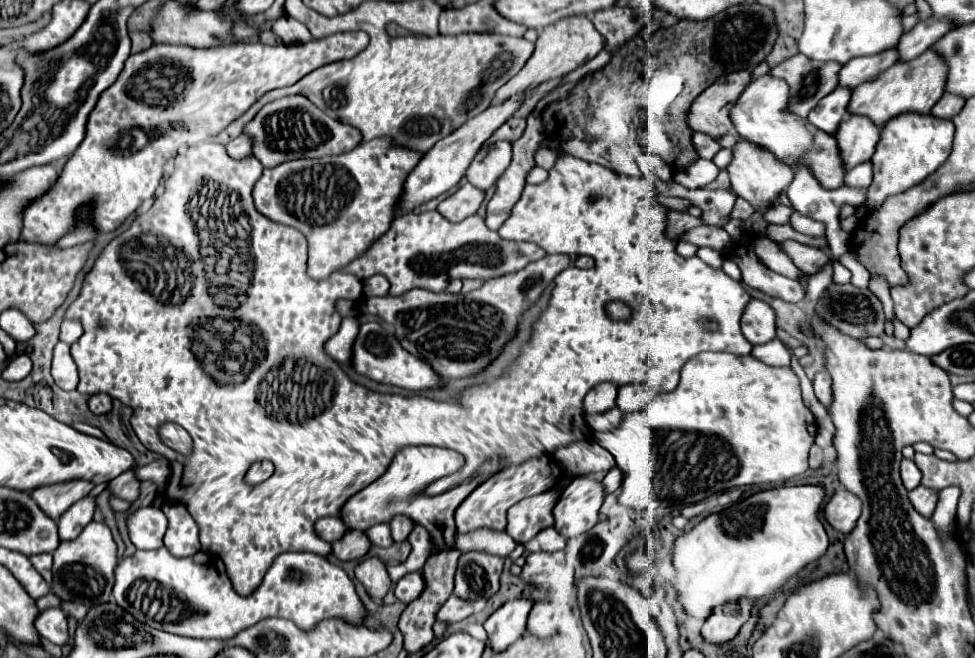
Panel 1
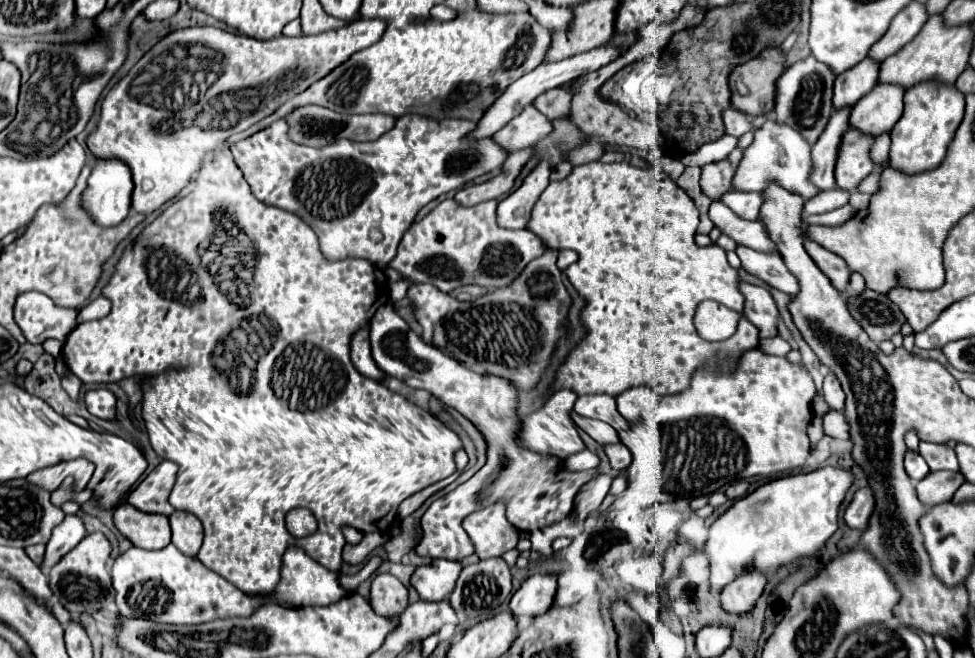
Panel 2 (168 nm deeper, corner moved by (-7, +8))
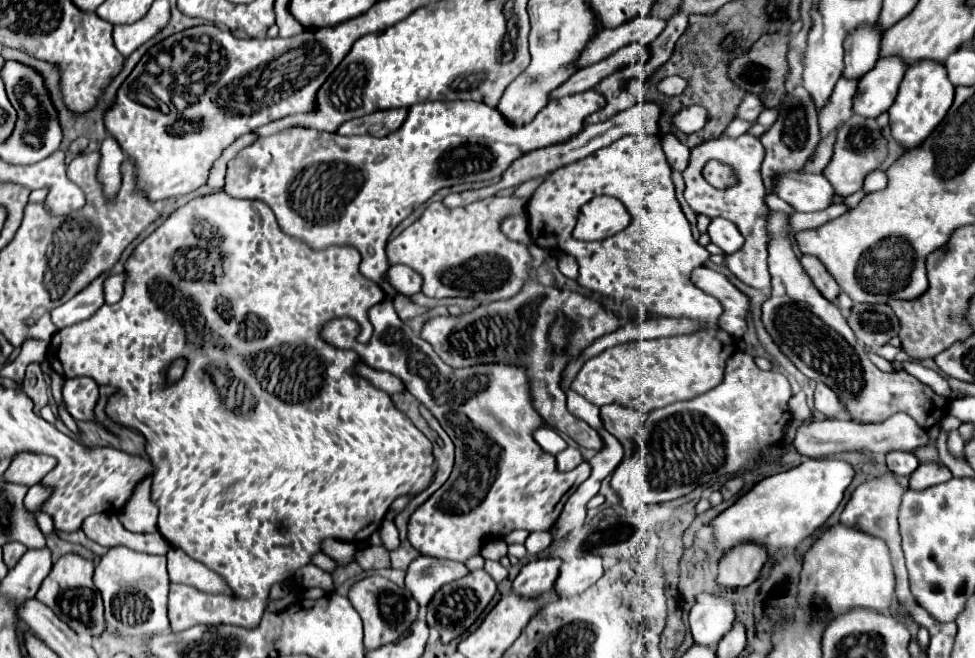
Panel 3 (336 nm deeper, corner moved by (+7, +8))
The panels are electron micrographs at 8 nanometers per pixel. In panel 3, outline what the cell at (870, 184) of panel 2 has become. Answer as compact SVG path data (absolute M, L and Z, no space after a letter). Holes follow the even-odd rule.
M874 170L872 174L868 174L868 178L864 180L864 186L862 186L862 190L864 192L876 192L876 190L882 190L884 186L886 186L886 174L884 172L880 172L880 170Z

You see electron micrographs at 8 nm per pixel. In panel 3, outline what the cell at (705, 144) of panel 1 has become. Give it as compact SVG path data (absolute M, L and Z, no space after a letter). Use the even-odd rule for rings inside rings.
M746 94L744 100L742 100L742 104L740 104L738 110L736 110L736 116L738 116L738 118L744 118L744 120L748 120L748 122L754 122L760 112L762 112L762 102L760 102L760 98L754 96L754 94Z

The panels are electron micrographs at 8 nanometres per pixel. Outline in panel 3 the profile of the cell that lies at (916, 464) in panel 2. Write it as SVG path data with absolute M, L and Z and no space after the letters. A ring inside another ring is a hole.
M888 452L886 454L888 470L896 476L910 476L918 466L918 458L912 452Z

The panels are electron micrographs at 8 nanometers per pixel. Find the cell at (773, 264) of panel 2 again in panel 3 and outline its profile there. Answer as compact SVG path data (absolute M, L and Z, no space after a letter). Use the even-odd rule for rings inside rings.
M742 134L734 140L726 138L726 136L720 136L716 140L704 142L704 144L690 150L690 162L688 162L688 168L682 172L682 176L684 176L684 182L686 182L684 198L694 212L696 212L696 208L706 208L708 216L722 216L726 220L732 220L738 226L738 230L742 232L742 236L746 238L746 244L738 252L726 256L726 266L730 268L730 272L752 288L770 290L770 272L768 272L768 266L766 266L766 258L768 258L768 252L766 252L766 240L768 240L768 236L766 236L766 216L768 216L770 210L764 202L766 188L764 188L764 182L762 182L762 176L760 176L762 160L764 160L764 148L762 148L758 138L754 138L750 134ZM708 160L726 162L734 170L736 184L728 186L724 190L714 188L702 176L702 168Z

